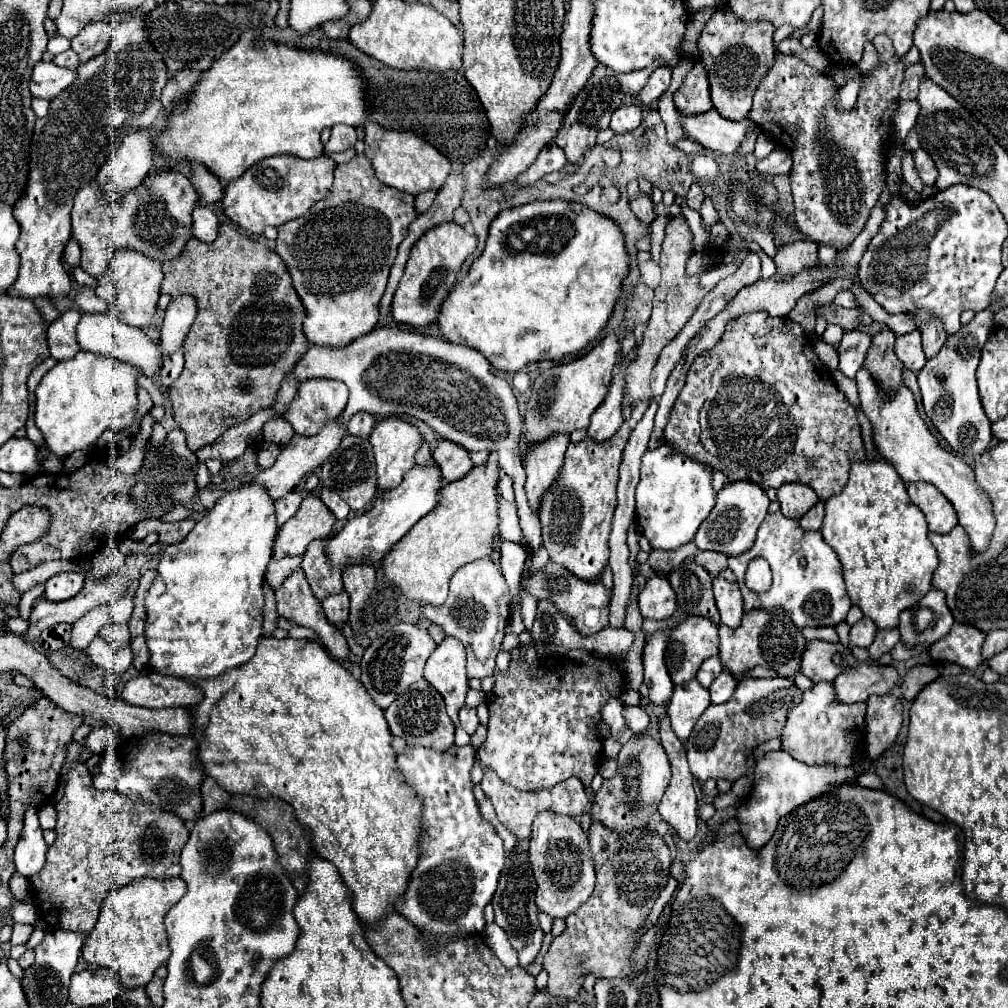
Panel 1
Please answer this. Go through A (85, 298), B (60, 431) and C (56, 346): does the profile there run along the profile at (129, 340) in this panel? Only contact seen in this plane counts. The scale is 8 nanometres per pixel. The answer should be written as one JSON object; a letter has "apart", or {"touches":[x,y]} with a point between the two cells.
{"A":{"touches":[94,313]},"B":{"touches":[114,357]},"C":{"touches":[75,332]}}

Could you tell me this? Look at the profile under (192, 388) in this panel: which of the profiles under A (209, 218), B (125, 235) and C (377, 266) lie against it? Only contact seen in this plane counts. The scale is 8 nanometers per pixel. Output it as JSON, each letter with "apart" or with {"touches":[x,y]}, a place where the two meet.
{"A":{"touches":[208,242]},"B":{"touches":[180,250]},"C":{"touches":[296,292]}}

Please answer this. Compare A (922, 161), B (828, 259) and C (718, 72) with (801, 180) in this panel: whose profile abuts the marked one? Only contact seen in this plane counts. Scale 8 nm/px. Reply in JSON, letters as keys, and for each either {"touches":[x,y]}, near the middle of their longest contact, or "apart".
{"A":"apart","B":{"touches":[830,246]},"C":{"touches":[759,85]}}

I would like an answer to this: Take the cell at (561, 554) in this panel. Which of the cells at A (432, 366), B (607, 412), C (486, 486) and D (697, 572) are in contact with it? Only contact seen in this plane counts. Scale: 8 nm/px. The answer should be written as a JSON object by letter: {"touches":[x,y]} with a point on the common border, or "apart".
{"A":{"touches":[540,531]},"B":{"touches":[608,439]},"C":"apart","D":"apart"}

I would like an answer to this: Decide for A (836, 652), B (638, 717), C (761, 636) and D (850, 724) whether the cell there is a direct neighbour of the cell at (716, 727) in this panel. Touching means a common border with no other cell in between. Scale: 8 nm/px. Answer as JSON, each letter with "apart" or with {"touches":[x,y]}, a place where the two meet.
{"A":{"touches":[806,676]},"B":"apart","C":{"touches":[790,677]},"D":{"touches":[793,708]}}

